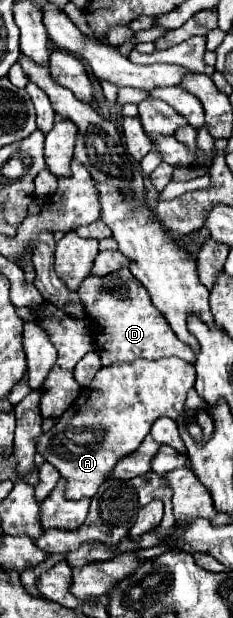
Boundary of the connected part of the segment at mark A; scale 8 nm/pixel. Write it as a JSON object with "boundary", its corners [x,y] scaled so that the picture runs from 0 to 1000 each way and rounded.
{"boundary":[[[755,578],[687,581],[687,584],[627,584],[584,581],[567,587],[481,587],[464,594],[438,594],[395,620],[343,633],[343,646],[275,665],[275,672],[249,678],[249,684],[189,704],[172,704],[163,730],[197,739],[206,749],[223,749],[266,772],[292,775],[283,801],[292,807],[352,807],[352,804],[403,804],[421,788],[472,772],[489,752],[567,736],[618,707],[644,701],[652,684],[678,675],[721,672],[755,680],[790,667],[798,639],[833,626],[833,591],[798,587]]]}

